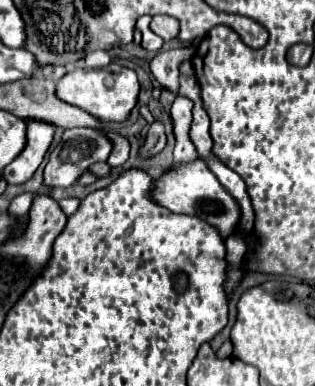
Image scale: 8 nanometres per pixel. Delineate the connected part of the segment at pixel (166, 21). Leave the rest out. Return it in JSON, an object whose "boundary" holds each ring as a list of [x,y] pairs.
{"boundary":[[[154,16],[150,28],[154,33],[160,33],[164,41],[172,40],[180,30],[180,22],[172,16]]]}

